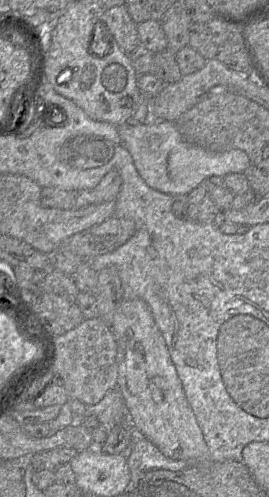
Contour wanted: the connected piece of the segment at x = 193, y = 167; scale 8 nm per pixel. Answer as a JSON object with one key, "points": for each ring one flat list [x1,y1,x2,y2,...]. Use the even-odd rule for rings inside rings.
{"points":[[175,122,128,123,118,126,118,132,120,143,131,154,134,165,145,183,171,196,188,195,209,177,243,173,250,166,249,157,242,150,213,152,188,143,177,129]]}

